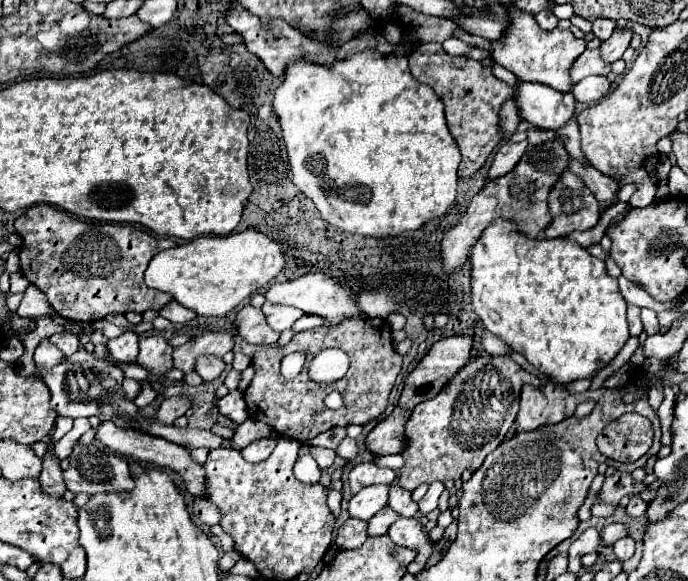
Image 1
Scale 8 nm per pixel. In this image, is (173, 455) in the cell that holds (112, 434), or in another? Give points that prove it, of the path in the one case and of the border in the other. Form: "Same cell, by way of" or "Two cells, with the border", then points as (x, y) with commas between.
Same cell, by way of (142, 444)

